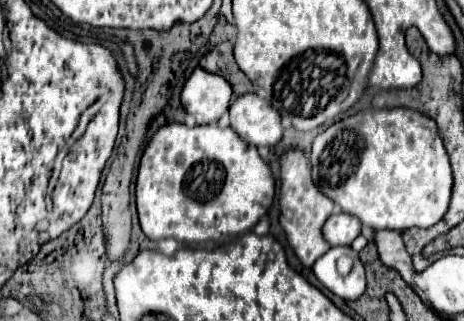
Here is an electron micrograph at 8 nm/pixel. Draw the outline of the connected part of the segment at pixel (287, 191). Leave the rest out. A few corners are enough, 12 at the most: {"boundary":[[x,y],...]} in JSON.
{"boundary":[[303,152],[281,160],[279,222],[303,266],[331,246],[335,204],[311,182]]}

